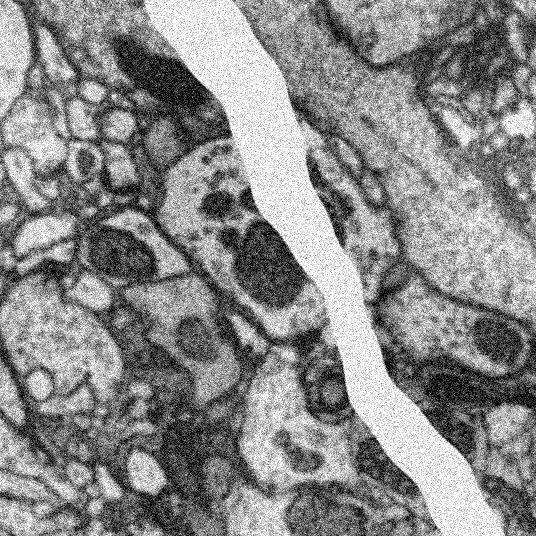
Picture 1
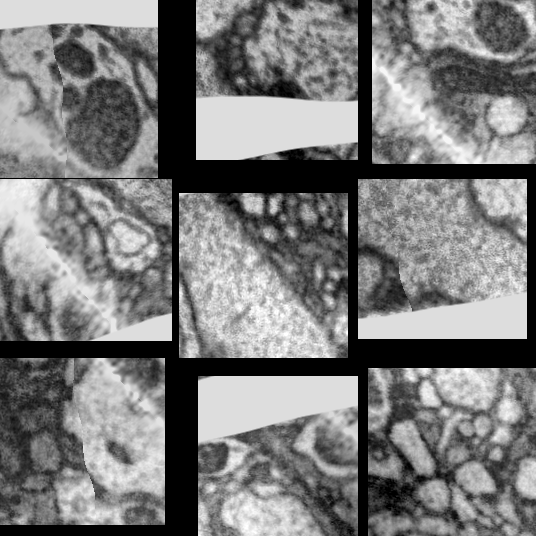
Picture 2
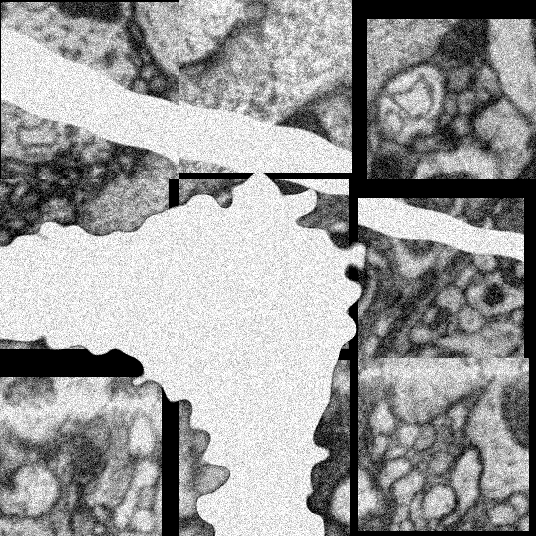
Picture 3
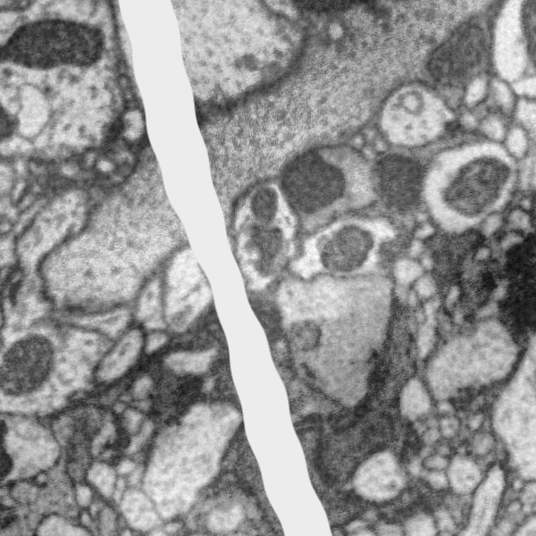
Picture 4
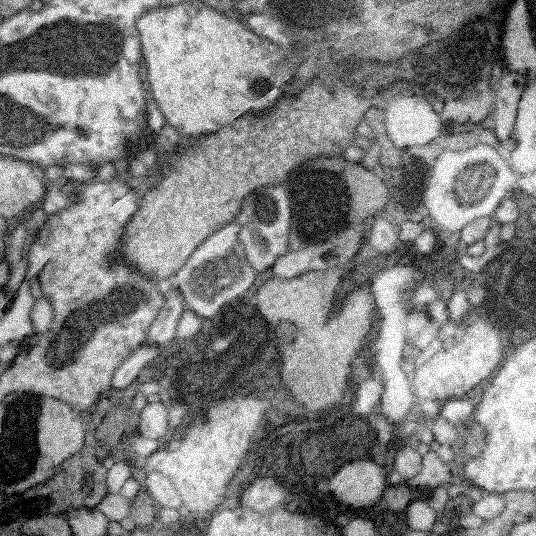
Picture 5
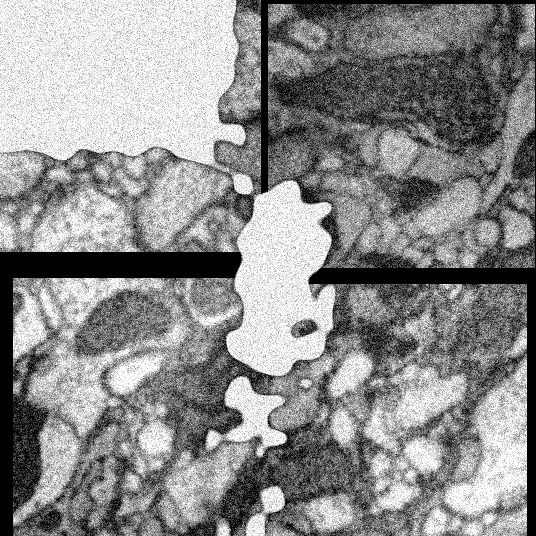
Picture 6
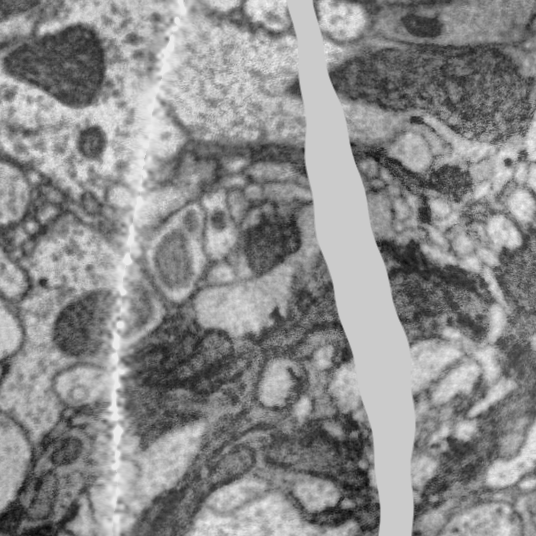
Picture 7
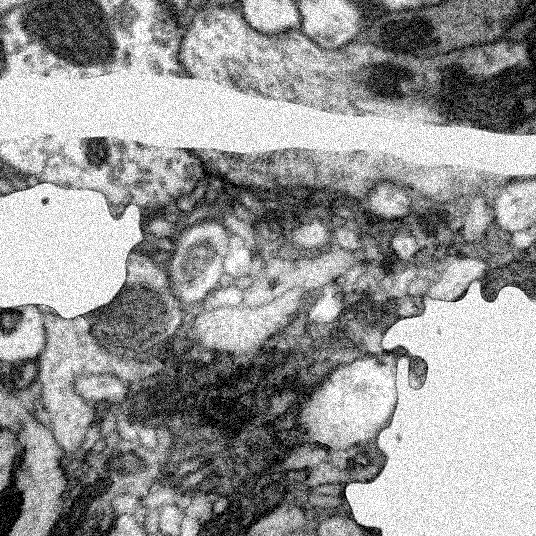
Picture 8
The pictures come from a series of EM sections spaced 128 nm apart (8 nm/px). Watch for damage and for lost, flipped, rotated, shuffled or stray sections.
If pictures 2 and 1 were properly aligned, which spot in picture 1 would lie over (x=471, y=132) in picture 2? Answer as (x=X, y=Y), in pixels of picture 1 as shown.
(x=470, y=446)

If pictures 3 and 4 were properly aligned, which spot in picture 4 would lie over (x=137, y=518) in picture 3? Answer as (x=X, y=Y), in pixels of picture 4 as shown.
(x=133, y=484)

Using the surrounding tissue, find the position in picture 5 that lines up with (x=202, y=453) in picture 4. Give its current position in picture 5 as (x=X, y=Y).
(x=234, y=439)

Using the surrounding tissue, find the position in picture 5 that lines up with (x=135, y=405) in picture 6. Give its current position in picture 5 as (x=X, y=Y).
(x=133, y=387)

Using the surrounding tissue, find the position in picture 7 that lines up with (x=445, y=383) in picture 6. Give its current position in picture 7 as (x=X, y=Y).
(x=493, y=352)

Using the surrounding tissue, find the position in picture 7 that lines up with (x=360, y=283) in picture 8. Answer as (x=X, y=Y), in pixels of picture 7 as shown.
(x=400, y=253)

